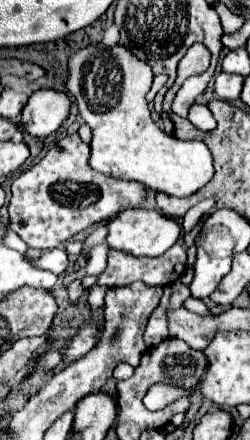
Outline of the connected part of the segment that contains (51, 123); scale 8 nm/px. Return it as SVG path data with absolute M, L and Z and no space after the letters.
M53 89L35 91L21 111L21 127L35 137L55 133L69 115L71 101L65 93Z

